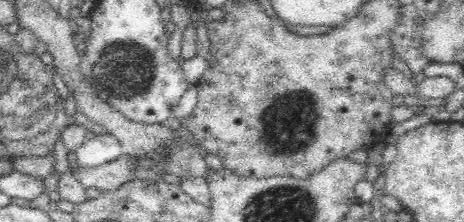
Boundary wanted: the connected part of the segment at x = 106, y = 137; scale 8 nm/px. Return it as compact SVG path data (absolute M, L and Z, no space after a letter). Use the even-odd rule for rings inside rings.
M104 133L87 140L74 150L79 167L96 167L97 165L118 159L125 153L122 144L114 135Z

